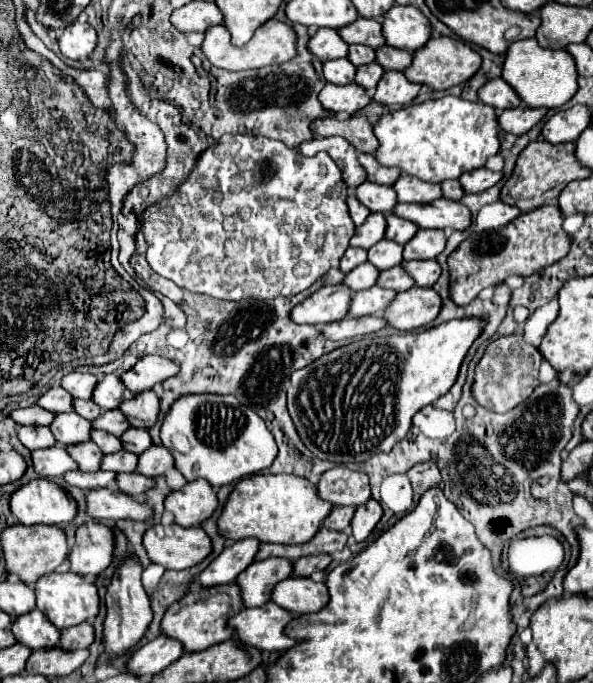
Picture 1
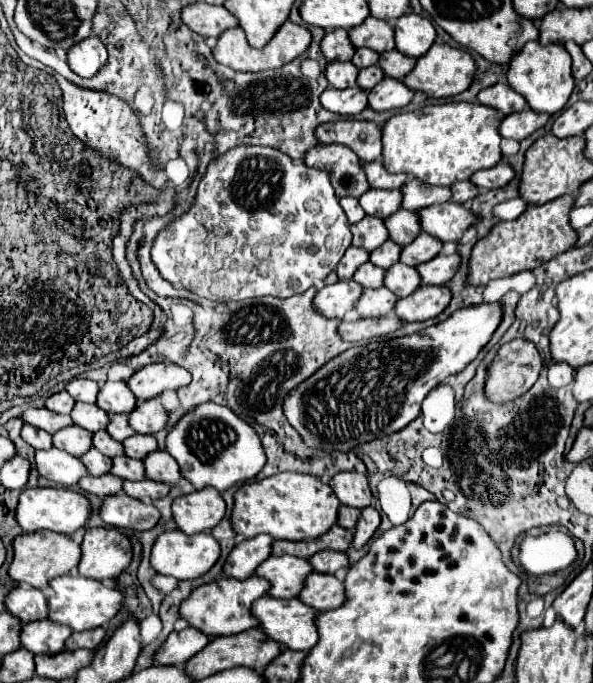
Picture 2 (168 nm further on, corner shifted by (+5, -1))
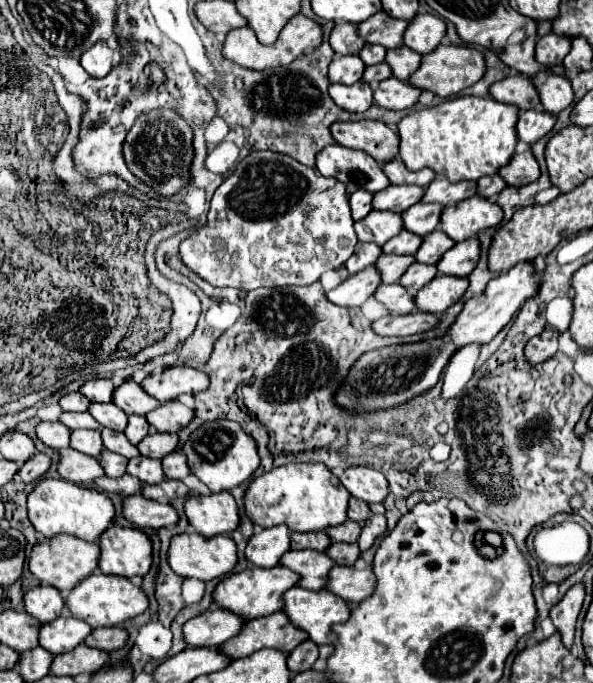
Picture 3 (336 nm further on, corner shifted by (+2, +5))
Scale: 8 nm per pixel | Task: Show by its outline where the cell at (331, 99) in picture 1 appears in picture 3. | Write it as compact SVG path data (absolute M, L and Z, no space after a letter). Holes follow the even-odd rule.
M358 81L350 87L346 85L330 85L330 97L334 103L346 111L352 113L362 113L368 107L372 107L374 97L372 97L372 87L364 81Z

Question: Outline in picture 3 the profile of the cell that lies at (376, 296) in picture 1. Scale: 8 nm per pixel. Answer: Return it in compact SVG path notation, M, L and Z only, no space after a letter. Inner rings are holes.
M382 283L374 293L374 297L382 301L392 315L408 315L414 313L416 309L414 295L408 293L408 289L404 289L400 283L392 283L392 285Z

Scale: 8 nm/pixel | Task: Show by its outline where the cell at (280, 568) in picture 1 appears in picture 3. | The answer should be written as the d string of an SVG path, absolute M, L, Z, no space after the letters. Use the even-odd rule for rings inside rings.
M302 549L302 551L288 551L282 557L280 565L298 571L302 575L300 585L304 589L322 591L328 583L328 571L334 567L334 561L322 551Z

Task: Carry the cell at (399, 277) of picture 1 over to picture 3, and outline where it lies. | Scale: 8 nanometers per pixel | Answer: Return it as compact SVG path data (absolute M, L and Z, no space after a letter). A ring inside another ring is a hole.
M414 263L408 267L408 271L400 277L400 285L410 289L410 293L418 293L426 283L430 283L436 277L438 269L436 265L424 265L424 263Z

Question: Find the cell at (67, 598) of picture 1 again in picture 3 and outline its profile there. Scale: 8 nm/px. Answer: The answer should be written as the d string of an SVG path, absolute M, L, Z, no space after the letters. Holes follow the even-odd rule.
M94 571L80 585L76 585L66 597L66 607L70 615L88 623L92 629L96 627L114 627L132 617L142 615L148 609L148 597L140 587L134 587L126 577L106 575L102 571Z

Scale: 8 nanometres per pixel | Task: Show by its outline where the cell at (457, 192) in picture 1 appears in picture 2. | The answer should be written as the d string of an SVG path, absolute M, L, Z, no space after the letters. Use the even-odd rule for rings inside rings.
M461 181L461 183L451 185L451 201L455 201L455 203L463 203L467 199L473 199L477 193L479 193L479 189L473 187L473 183L469 183L469 181Z

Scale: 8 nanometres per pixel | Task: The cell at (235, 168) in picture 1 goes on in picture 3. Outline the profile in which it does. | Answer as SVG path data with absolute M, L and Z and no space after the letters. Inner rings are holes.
M252 151L216 189L210 201L208 223L182 241L180 257L186 267L214 287L252 291L260 287L310 285L318 281L322 273L344 265L354 253L358 237L352 225L354 219L344 183L320 175L288 155Z

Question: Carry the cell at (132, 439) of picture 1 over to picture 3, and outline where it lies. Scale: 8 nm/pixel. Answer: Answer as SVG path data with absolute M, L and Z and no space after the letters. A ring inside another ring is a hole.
M150 433L138 445L140 455L150 457L150 459L164 459L176 447L178 447L178 435L176 433L166 433L166 435L164 433Z

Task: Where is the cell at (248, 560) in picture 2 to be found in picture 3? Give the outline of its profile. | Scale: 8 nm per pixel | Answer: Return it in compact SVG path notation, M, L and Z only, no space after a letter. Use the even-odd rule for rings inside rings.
M278 525L252 535L246 547L246 559L256 567L276 567L288 549L290 529L286 525Z

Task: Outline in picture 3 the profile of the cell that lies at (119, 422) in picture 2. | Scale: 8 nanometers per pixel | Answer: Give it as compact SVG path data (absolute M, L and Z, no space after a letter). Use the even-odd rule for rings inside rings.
M130 415L128 417L128 427L126 427L126 437L134 443L134 445L138 445L148 433L150 433L150 425L148 425L148 421L144 419L144 417L140 417L140 415Z

